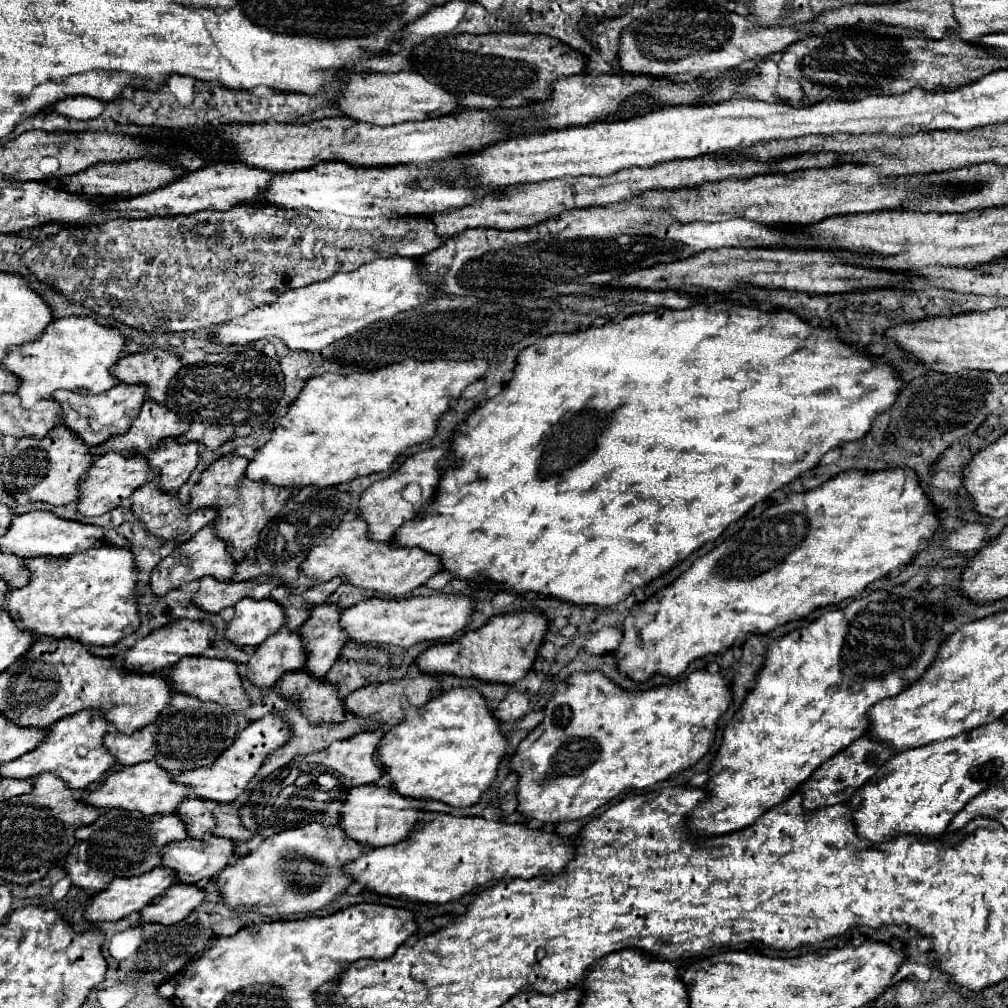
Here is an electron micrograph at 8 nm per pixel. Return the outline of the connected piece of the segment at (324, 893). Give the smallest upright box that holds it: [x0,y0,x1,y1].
[217,823,365,915]

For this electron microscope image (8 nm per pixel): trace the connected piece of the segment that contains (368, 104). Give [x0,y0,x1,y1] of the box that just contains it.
[337,71,459,125]

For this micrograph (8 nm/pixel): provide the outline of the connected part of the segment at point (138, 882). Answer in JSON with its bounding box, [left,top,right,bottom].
[85,867,177,923]

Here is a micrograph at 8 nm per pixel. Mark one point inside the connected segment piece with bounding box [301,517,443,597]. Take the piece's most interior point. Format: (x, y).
(348, 552)

